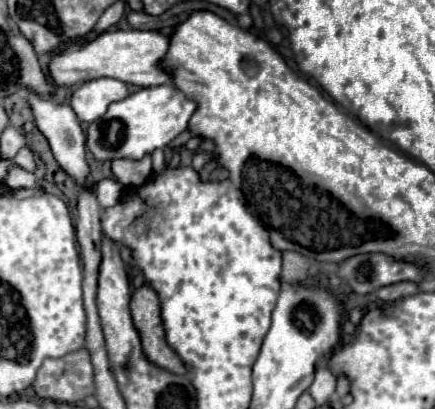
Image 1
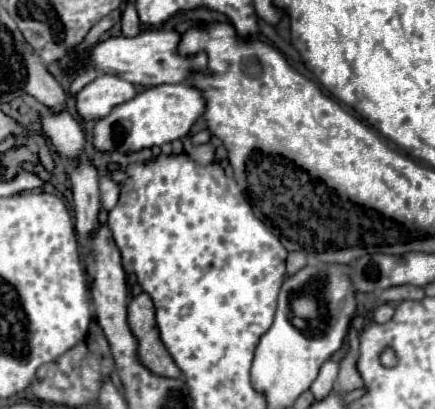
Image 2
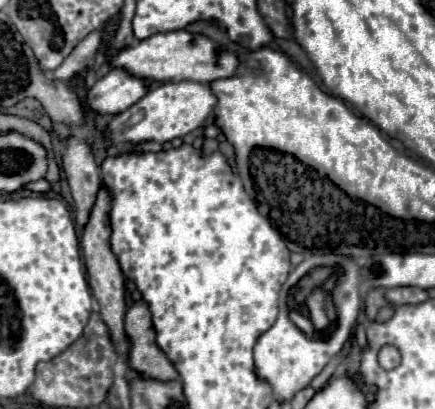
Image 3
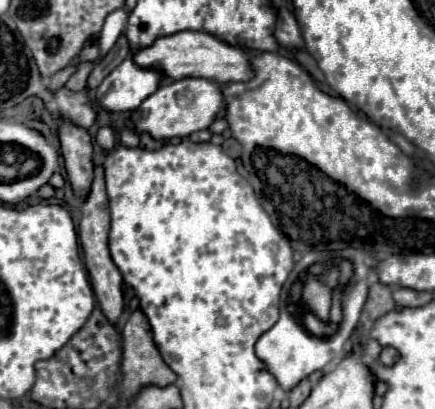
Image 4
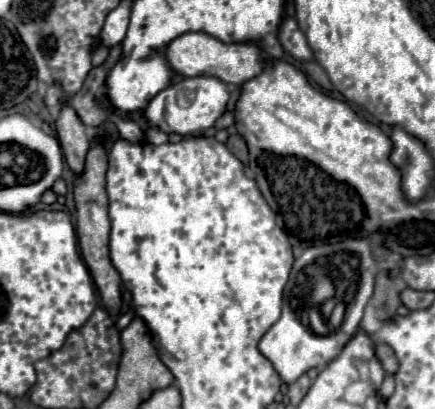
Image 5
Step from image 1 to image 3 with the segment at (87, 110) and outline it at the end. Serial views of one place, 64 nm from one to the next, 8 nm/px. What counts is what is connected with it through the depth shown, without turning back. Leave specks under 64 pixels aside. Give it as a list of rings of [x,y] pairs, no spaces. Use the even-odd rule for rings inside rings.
[[[114,68],[92,86],[86,104],[100,114],[120,114],[136,104],[148,90],[148,78],[138,78],[124,68]]]

